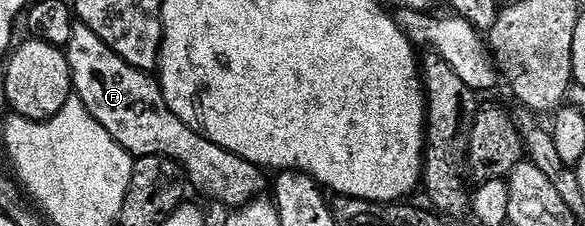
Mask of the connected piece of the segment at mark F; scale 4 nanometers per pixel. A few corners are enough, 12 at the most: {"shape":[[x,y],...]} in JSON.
{"shape":[[76,23],[74,95],[132,157],[238,210],[264,169],[209,142],[160,81]]}

